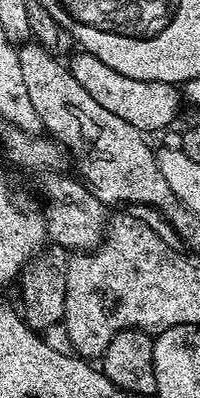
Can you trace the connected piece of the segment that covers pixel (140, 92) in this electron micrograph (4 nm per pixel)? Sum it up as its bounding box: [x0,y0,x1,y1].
[70,50,182,133]

